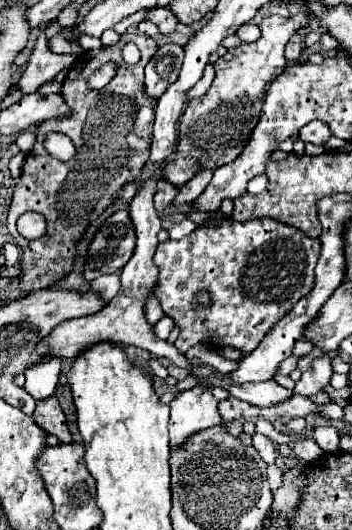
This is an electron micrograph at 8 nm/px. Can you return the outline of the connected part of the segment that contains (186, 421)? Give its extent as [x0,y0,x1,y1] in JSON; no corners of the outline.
[170,388,222,452]

